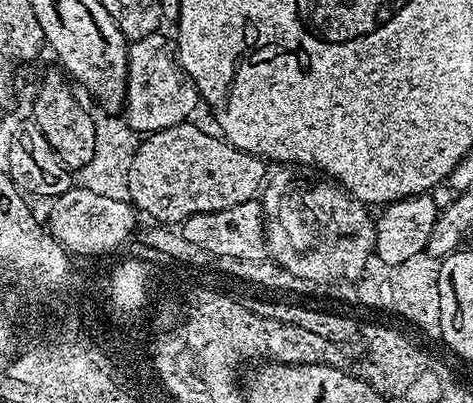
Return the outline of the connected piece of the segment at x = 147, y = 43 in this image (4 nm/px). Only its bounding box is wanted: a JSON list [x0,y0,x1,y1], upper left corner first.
[124,31,200,135]

